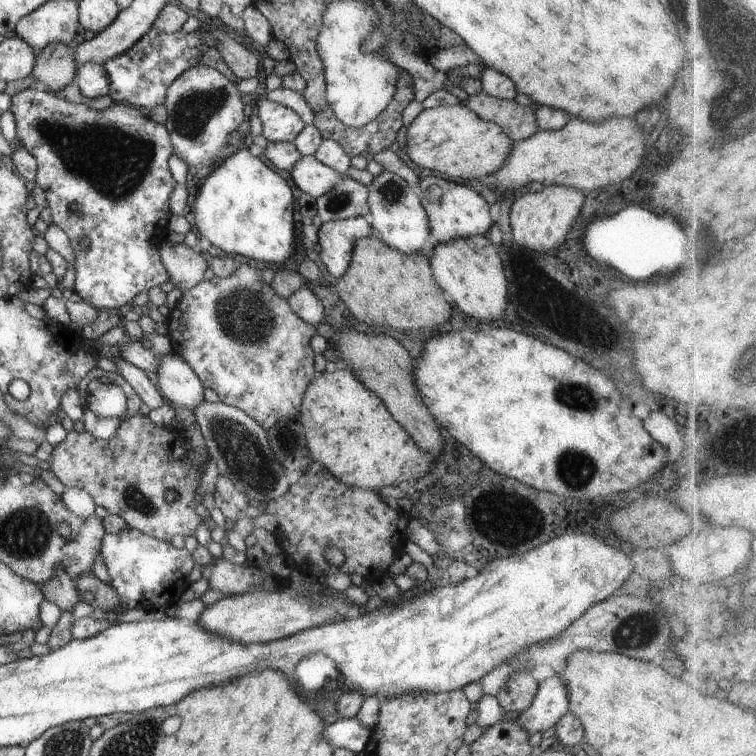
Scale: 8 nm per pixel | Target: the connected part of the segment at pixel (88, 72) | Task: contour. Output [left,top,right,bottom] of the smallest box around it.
[73,61,110,98]

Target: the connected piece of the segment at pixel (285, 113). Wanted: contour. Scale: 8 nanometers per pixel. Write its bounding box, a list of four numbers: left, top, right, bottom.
[255,99,305,142]

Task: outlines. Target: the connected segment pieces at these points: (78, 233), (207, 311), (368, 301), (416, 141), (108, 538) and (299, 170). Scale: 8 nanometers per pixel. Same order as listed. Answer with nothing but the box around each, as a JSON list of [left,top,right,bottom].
[[10,87,177,312],[167,264,317,431],[335,234,452,330],[406,103,514,181],[99,527,196,611],[289,155,348,198]]

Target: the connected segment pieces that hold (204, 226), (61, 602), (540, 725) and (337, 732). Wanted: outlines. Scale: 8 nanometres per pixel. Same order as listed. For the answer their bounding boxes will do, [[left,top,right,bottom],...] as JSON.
[[194,148,294,266],[41,569,81,612],[517,675,569,734],[325,716,372,755]]

